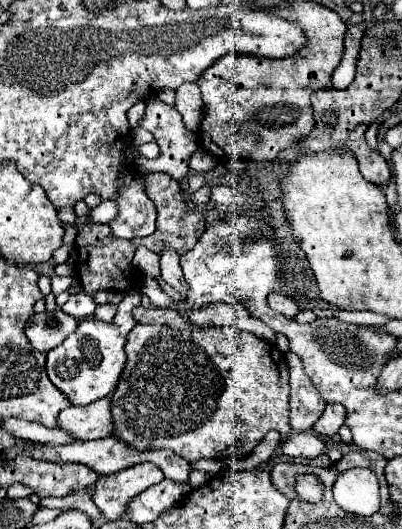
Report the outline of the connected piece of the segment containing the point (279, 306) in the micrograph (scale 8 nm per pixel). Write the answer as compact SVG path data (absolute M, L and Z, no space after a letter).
M271 292L269 298L267 298L267 304L271 310L287 316L287 318L295 318L299 308L297 308L297 302L289 296L283 296L283 294L277 294L277 292Z

